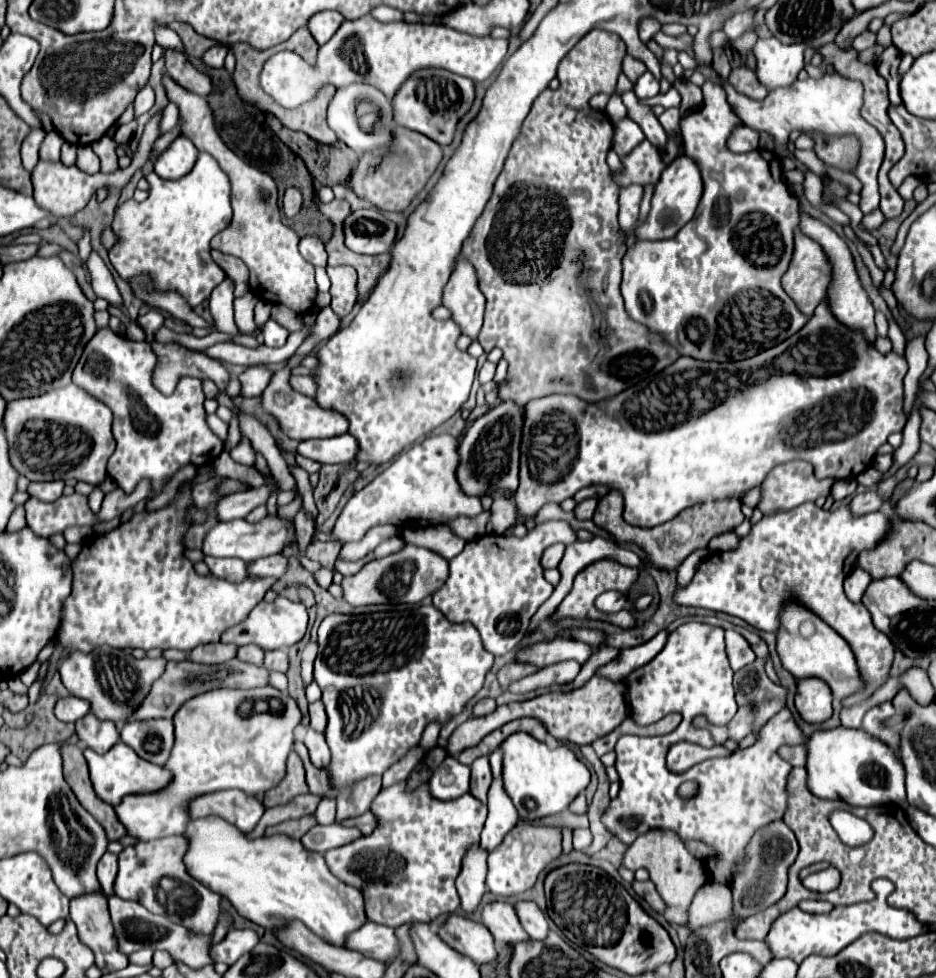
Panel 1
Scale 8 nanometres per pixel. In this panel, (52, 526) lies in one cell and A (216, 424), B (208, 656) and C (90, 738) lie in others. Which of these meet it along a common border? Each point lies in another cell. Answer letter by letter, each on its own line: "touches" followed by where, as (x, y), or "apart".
A: apart
B: apart
C: apart

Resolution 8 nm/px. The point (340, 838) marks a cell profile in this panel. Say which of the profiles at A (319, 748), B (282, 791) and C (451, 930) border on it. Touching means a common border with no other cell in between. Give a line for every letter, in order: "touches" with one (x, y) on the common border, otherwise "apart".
A: apart
B: apart
C: apart

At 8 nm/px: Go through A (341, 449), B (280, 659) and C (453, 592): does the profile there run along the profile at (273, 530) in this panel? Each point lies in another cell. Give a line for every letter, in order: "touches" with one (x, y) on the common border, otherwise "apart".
A: apart
B: apart
C: apart

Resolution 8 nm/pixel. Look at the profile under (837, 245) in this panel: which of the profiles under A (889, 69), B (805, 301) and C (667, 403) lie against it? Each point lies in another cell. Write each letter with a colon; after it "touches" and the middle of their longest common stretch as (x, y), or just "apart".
A: apart
B: touches (825, 257)
C: touches (846, 325)

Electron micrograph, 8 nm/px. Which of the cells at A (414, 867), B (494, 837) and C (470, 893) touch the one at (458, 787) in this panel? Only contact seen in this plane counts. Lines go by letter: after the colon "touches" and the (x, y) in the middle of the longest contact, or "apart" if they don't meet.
A: touches (442, 799)
B: apart
C: apart

